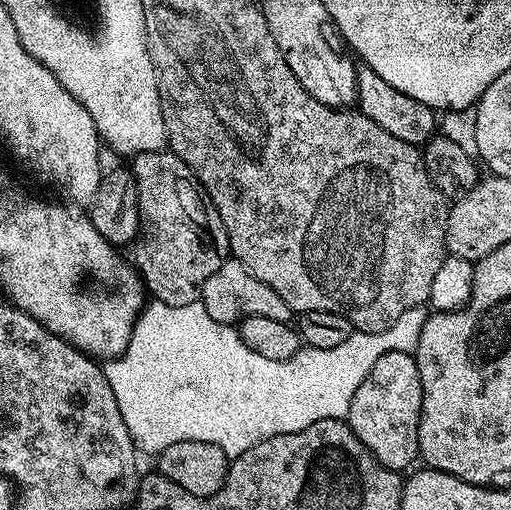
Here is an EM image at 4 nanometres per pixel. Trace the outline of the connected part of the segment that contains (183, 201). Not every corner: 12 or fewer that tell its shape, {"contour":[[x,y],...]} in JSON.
{"contour":[[190,167],[132,172],[137,275],[155,301],[201,301],[230,243]]}

